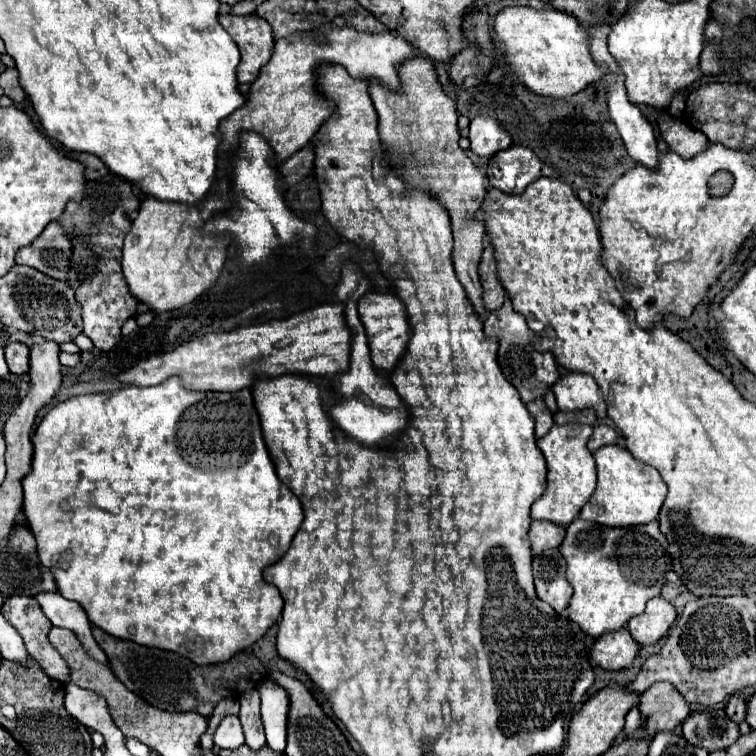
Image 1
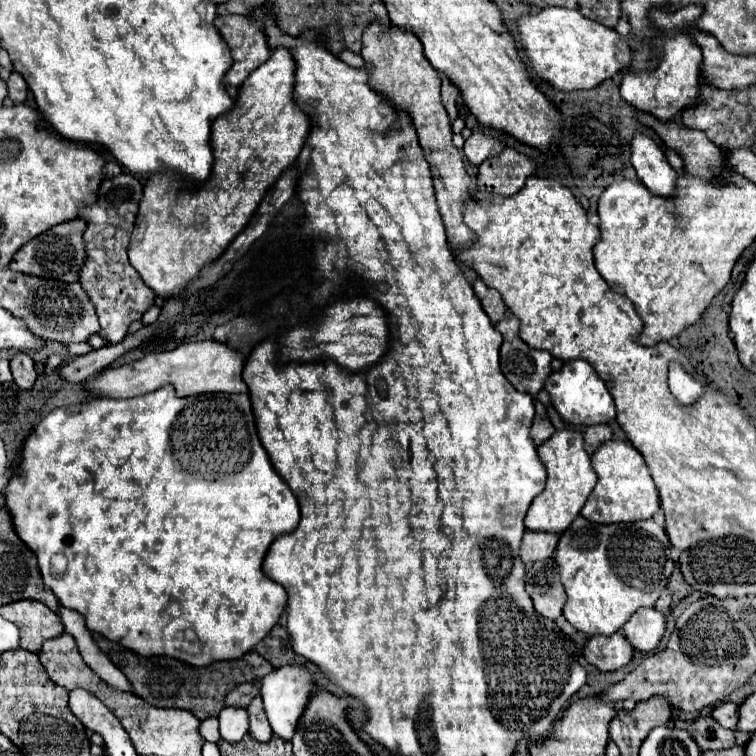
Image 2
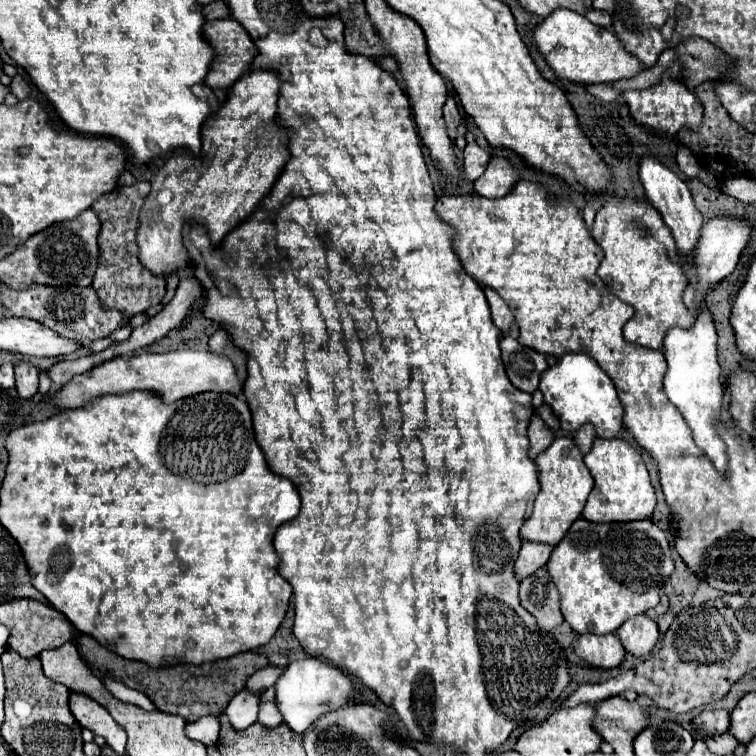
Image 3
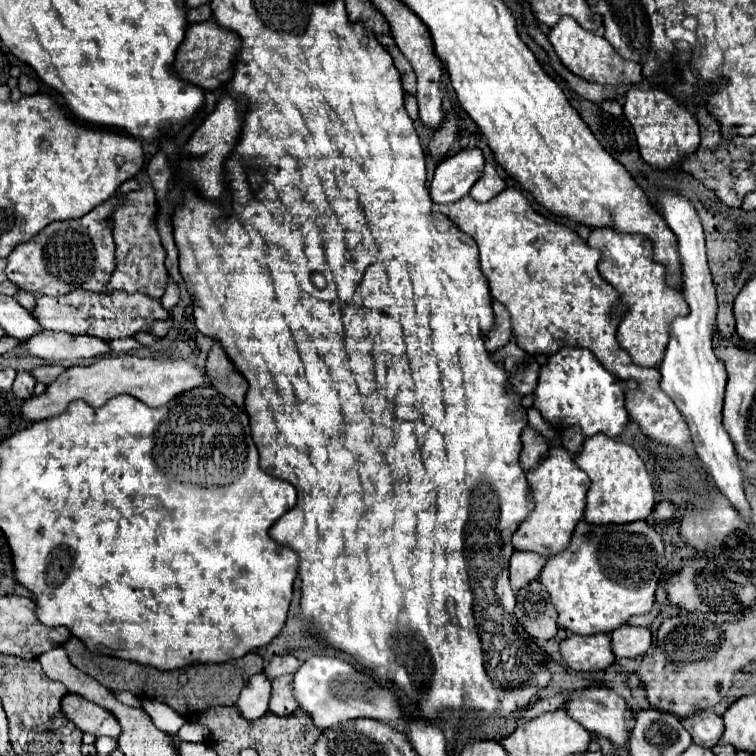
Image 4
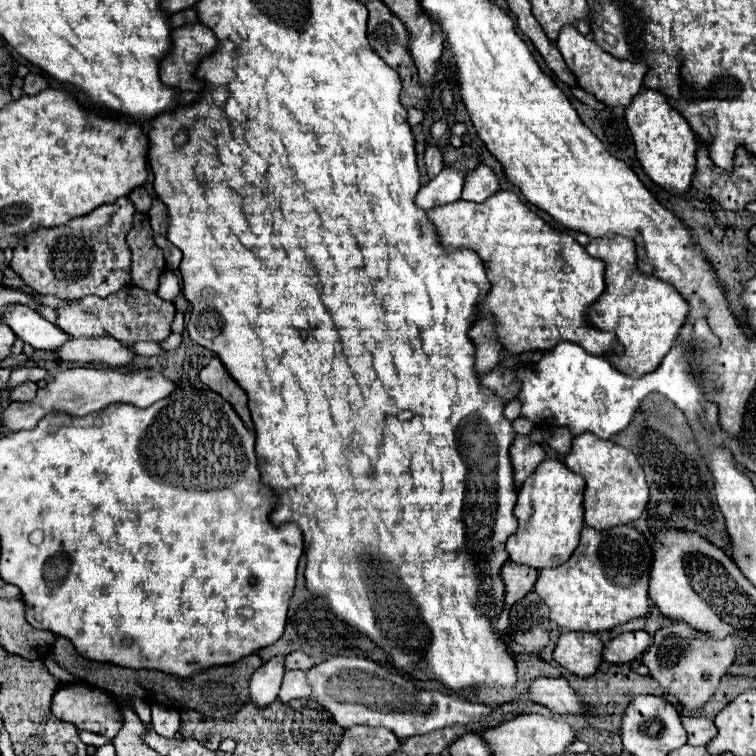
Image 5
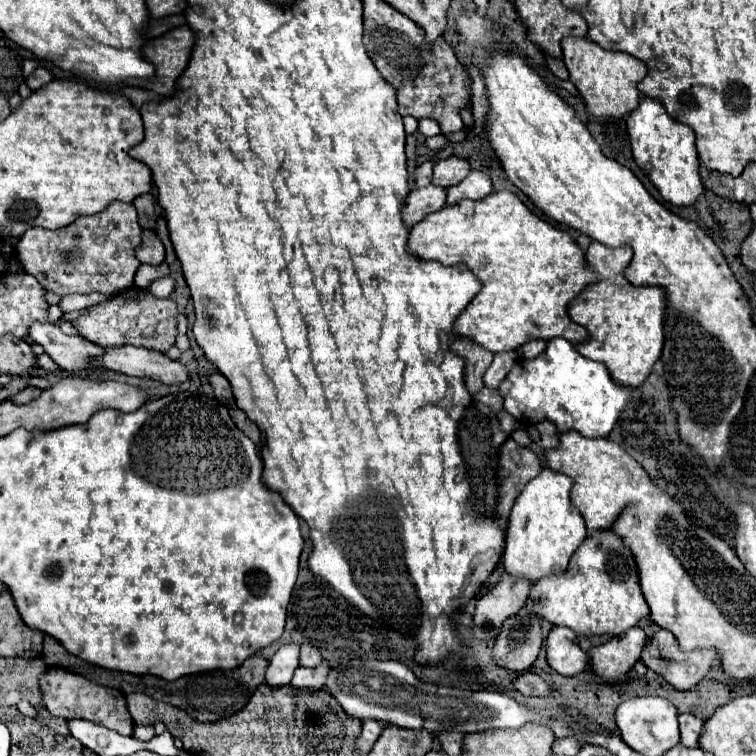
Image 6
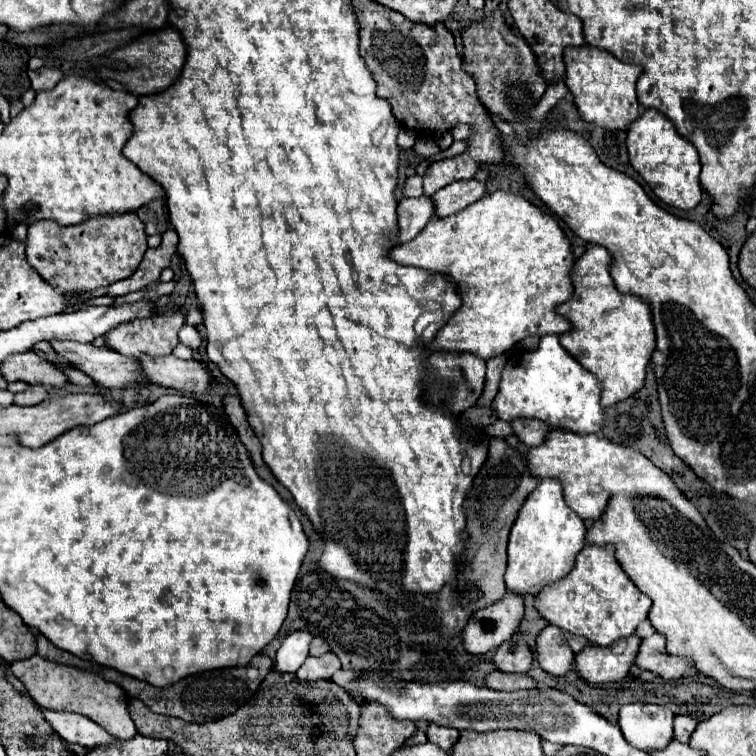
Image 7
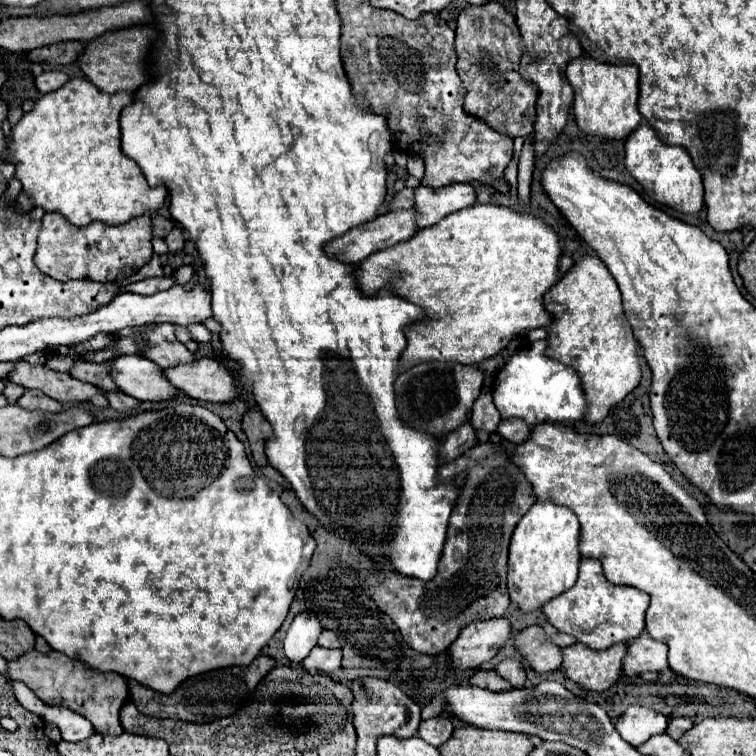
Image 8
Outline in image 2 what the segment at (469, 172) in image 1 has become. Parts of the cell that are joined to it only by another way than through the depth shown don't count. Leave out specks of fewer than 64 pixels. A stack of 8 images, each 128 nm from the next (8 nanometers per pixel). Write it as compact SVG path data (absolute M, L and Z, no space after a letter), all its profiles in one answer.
M372 22L366 28L362 42L364 42L362 58L370 64L368 66L370 82L372 82L370 86L382 92L398 108L406 108L414 122L420 146L424 150L424 158L432 170L438 210L442 214L452 250L458 246L468 246L474 240L474 234L462 222L462 198L468 194L472 178L466 174L460 150L452 144L452 124L440 100L440 74L426 60L422 52L422 42L410 30L400 30L396 26L384 30L380 22Z

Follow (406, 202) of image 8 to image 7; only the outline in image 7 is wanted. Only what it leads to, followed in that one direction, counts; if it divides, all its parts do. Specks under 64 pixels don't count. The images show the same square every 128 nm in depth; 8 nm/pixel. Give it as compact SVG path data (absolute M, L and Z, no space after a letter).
M412 176L406 180L404 184L404 196L406 198L416 198L422 194L422 178L420 176Z

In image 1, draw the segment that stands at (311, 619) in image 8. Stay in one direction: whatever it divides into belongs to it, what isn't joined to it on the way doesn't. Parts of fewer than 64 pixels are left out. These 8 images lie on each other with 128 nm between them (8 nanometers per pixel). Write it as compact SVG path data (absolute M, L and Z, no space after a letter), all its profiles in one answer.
M224 716L222 722L218 724L218 730L214 734L214 744L216 748L228 748L236 750L244 744L244 734L238 716Z

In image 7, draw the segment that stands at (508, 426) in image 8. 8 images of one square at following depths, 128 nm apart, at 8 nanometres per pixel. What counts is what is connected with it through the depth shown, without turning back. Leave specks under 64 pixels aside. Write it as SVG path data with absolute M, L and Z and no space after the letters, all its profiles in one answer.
M520 418L520 420L512 420L510 422L514 434L518 436L518 440L526 446L538 446L544 442L546 432L550 430L548 424L544 424L542 420L528 420L528 418Z

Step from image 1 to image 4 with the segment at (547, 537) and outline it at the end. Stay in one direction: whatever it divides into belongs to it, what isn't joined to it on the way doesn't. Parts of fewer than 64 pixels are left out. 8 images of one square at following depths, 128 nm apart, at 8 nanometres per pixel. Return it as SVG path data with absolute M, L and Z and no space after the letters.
M514 552L510 558L510 584L512 590L518 592L532 580L540 576L540 570L544 568L546 558L534 552Z

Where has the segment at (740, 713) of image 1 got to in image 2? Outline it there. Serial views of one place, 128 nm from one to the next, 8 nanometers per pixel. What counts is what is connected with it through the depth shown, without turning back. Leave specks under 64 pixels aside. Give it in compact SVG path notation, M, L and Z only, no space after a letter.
M724 702L720 706L716 706L710 714L716 722L720 722L726 728L732 728L738 724L738 706L734 702Z

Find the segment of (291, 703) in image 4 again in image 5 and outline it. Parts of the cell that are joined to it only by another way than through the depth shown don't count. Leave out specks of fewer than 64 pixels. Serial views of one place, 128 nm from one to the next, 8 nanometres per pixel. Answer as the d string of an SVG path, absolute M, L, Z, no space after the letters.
M288 670L284 676L278 698L282 702L288 702L294 698L310 698L310 694L312 694L312 688L308 684L306 672L304 670Z

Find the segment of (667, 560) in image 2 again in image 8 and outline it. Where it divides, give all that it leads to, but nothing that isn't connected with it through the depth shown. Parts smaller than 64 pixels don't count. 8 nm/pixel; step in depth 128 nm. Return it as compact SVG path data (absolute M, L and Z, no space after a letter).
M582 558L576 584L564 594L542 606L548 622L564 634L574 636L578 642L592 650L606 650L616 642L628 642L644 632L644 614L650 596L632 586L610 584L602 572L600 560Z

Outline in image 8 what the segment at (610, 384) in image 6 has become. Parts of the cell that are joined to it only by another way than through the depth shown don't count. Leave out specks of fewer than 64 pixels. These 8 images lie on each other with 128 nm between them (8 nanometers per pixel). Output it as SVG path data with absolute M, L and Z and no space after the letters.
M546 340L532 342L526 350L516 352L498 372L494 382L494 406L500 416L520 418L530 426L542 422L578 422L586 412L586 396L580 388L580 378L572 368L546 356Z

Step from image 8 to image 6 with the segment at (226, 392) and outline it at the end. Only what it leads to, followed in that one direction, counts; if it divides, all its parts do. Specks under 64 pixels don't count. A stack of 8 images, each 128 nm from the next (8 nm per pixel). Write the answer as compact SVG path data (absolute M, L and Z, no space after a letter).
M106 348L104 354L94 360L94 364L128 376L160 380L162 384L182 384L190 380L190 374L184 364L148 348Z

